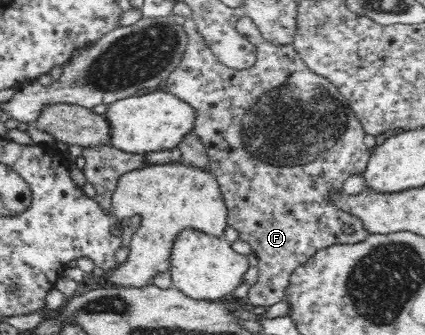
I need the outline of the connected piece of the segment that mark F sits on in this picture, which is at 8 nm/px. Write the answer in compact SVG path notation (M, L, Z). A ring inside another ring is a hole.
M243 17L235 24L237 32L241 36L247 38L251 44L257 49L256 62L245 70L231 69L226 65L223 65L216 55L211 51L211 48L206 44L204 37L199 33L197 26L193 19L187 18L183 22L182 26L188 35L188 44L186 45L185 53L182 55L181 63L167 76L162 88L167 92L176 95L179 99L186 101L195 108L198 118L194 131L196 136L204 143L206 150L209 154L209 159L212 165L212 173L218 181L220 190L222 191L227 212L227 224L233 229L236 229L241 234L240 240L245 241L251 246L252 252L258 257L258 271L259 281L249 289L248 292L248 305L261 307L269 307L276 303L283 302L286 297L287 289L290 285L291 275L294 275L294 271L302 266L305 262L309 261L317 251L327 249L333 245L339 244L355 244L364 241L371 235L365 227L361 219L343 211L339 210L339 206L334 204L334 195L343 194L343 181L349 177L349 175L362 174L365 171L365 167L369 161L371 153L369 148L363 141L367 134L363 124L357 119L356 114L351 109L349 102L343 97L343 94L339 91L339 88L331 83L327 78L322 75L313 73L299 57L299 53L294 48L293 44L274 44L270 40L263 39L262 32L255 27L255 23L251 22L250 18ZM343 225L355 226L354 235L344 235Z

